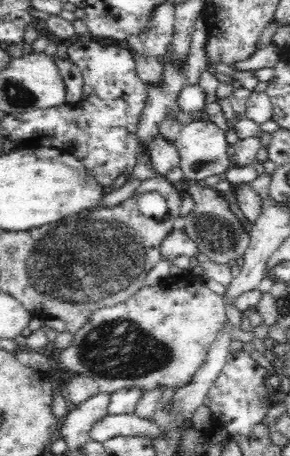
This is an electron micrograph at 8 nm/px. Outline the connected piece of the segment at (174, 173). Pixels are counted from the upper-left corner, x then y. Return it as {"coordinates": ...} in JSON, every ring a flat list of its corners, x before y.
{"coordinates":[[158,133,150,143,150,158,153,168,167,181,173,183,184,178,178,149,163,134]]}

